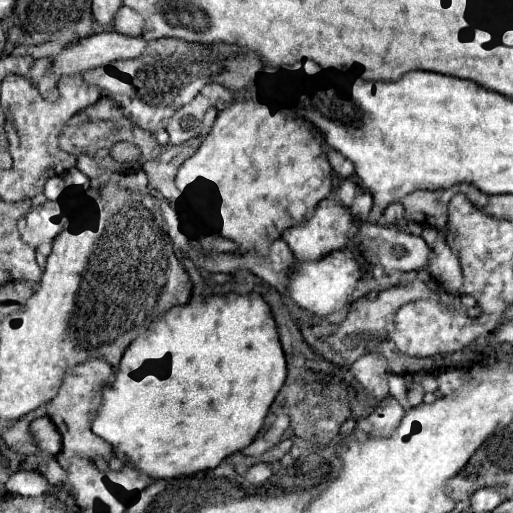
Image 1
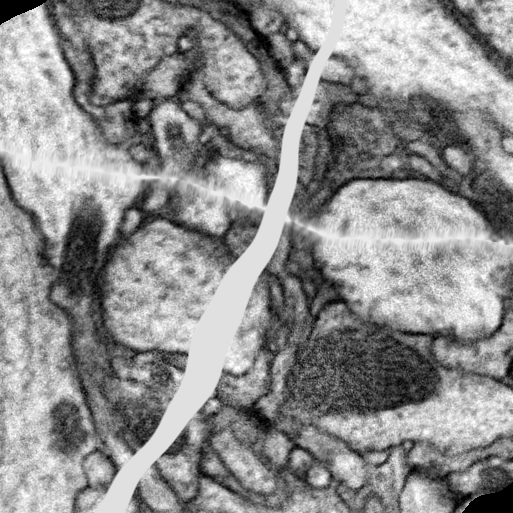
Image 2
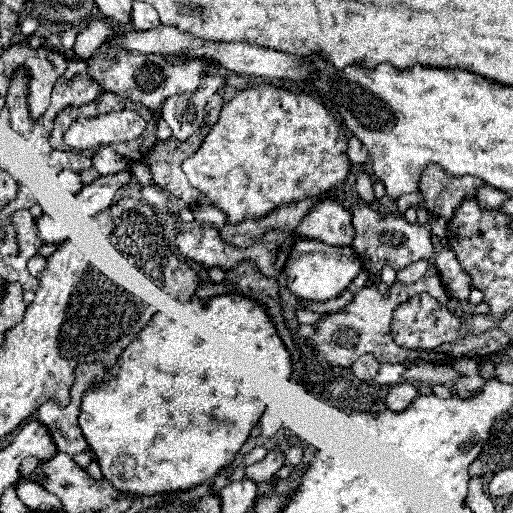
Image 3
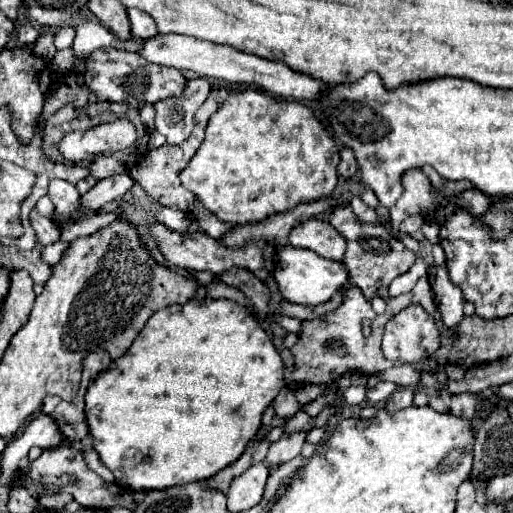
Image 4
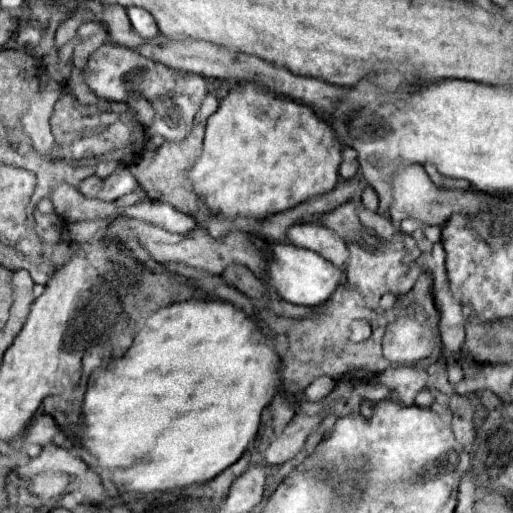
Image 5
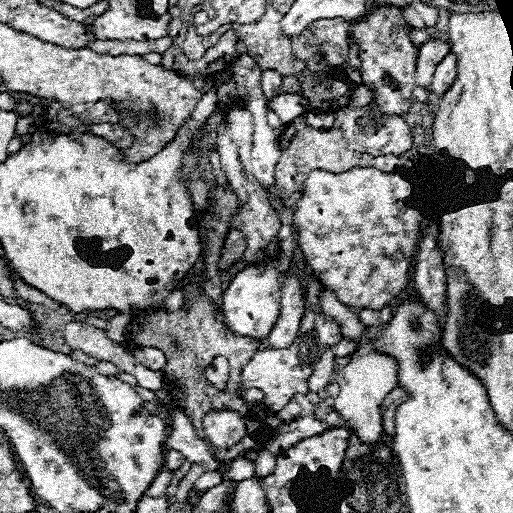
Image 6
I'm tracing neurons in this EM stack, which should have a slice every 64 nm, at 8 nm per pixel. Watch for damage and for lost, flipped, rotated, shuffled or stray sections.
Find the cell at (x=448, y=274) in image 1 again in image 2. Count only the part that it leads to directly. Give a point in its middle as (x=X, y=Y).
(x=164, y=80)

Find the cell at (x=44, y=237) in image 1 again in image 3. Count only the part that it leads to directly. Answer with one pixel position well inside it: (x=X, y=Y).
(x=54, y=229)

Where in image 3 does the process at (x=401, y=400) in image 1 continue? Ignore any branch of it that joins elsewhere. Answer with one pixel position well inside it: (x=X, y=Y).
(x=390, y=374)

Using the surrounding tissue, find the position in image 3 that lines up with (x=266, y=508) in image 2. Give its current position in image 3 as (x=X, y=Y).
(x=55, y=123)

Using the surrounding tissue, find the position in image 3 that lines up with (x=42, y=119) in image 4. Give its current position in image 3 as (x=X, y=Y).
(x=50, y=110)

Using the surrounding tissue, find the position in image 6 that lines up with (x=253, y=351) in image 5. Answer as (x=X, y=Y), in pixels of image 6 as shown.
(x=166, y=283)

